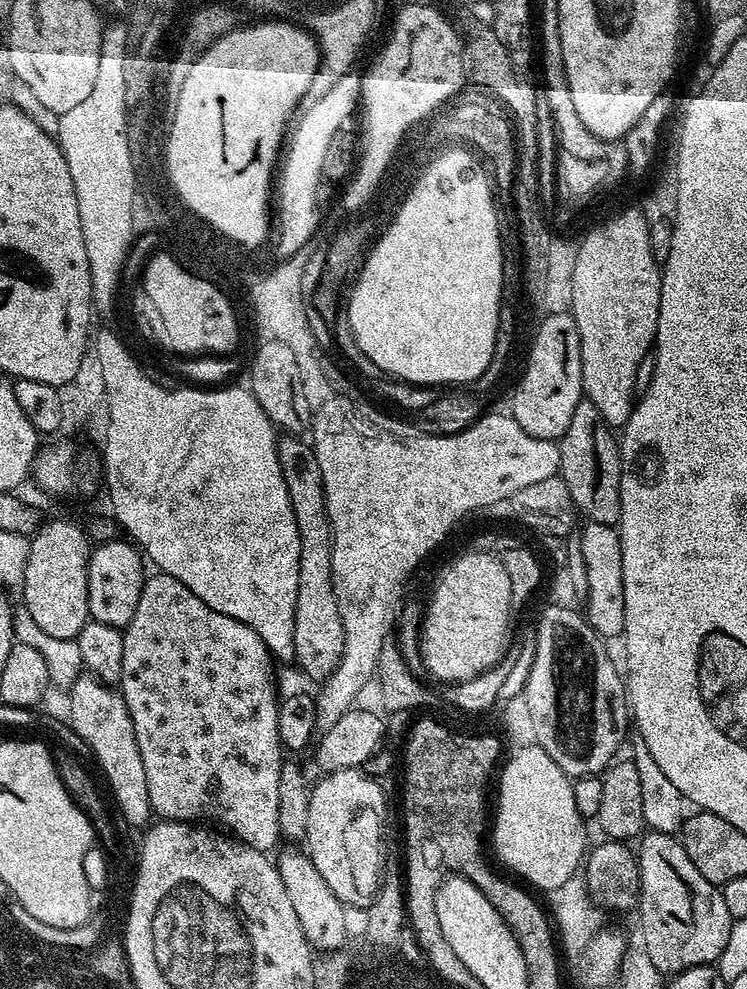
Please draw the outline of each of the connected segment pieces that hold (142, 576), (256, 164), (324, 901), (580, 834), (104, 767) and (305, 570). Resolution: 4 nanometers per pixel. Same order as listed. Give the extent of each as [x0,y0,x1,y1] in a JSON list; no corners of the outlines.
[[88,538,146,629],[166,22,320,243],[275,851,348,950],[490,746,590,890],[68,673,152,829],[277,434,344,682]]

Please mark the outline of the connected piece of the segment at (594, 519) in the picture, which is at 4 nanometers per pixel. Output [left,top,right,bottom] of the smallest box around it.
[558,398,620,525]

